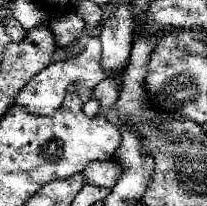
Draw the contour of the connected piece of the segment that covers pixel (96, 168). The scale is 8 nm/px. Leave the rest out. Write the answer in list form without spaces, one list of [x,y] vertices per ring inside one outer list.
[[[95,161],[89,163],[83,171],[83,175],[87,175],[87,181],[93,185],[101,185],[101,187],[111,187],[117,181],[117,163],[115,161]]]

